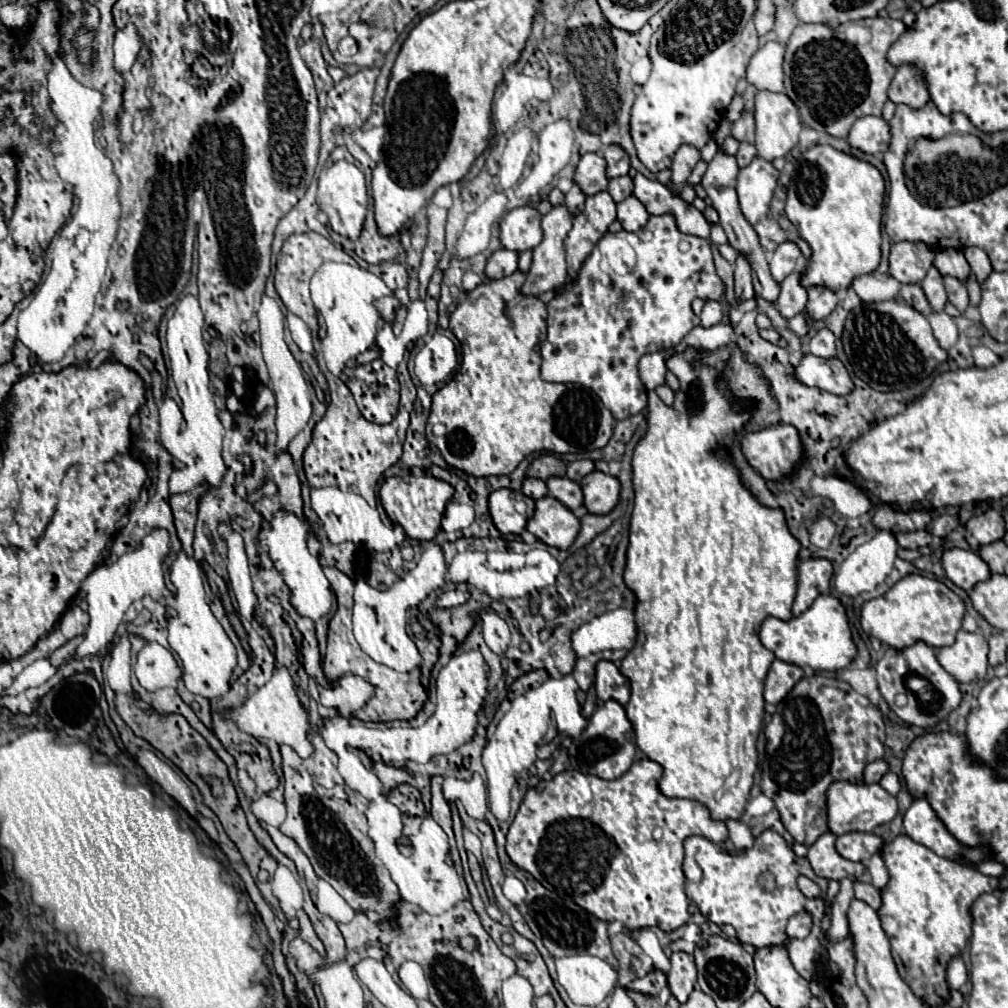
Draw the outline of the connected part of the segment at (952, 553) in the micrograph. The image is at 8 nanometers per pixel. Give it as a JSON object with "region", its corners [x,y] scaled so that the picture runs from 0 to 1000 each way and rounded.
{"region":[[[940,545],[935,549],[935,563],[937,563],[937,568],[938,572],[962,586],[970,576],[978,576],[982,572],[982,564],[980,561],[970,553],[968,547],[964,545]]]}

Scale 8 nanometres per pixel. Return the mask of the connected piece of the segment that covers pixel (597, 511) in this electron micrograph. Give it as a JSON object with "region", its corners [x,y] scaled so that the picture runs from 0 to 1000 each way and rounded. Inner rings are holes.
{"region":[[[589,467],[581,471],[577,477],[579,487],[579,501],[589,511],[601,511],[605,509],[615,493],[615,477],[603,469]]]}

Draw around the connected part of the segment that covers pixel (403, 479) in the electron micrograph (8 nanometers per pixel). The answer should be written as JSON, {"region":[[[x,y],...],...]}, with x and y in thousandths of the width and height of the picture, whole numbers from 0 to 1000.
{"region":[[[397,471],[397,473],[387,473],[381,477],[379,485],[377,485],[377,495],[379,501],[385,509],[385,513],[391,519],[397,519],[403,527],[405,533],[415,535],[415,537],[425,537],[431,535],[435,525],[437,525],[437,515],[440,511],[440,505],[444,501],[444,497],[450,491],[450,483],[438,475],[433,475],[429,471]]]}

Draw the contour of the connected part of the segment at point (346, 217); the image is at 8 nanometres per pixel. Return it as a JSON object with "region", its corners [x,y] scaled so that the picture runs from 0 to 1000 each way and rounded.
{"region":[[[333,160],[327,168],[319,170],[315,180],[315,203],[325,213],[329,229],[353,239],[357,235],[365,211],[365,191],[363,191],[363,178],[359,170],[345,160]]]}

